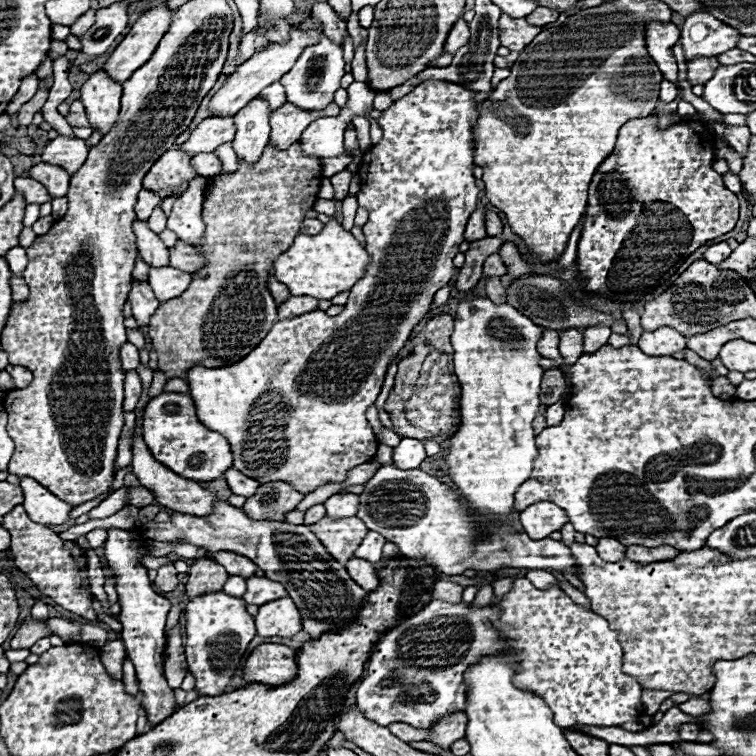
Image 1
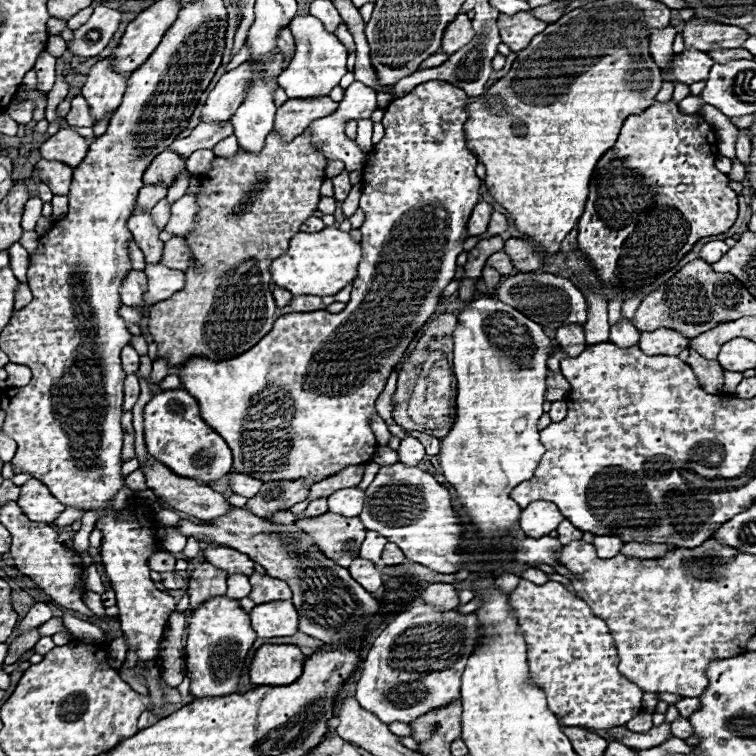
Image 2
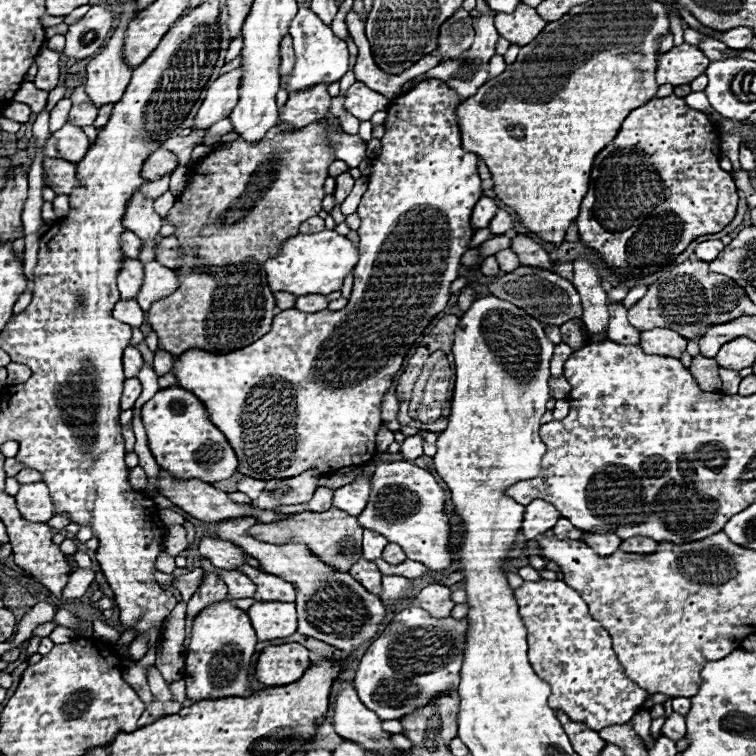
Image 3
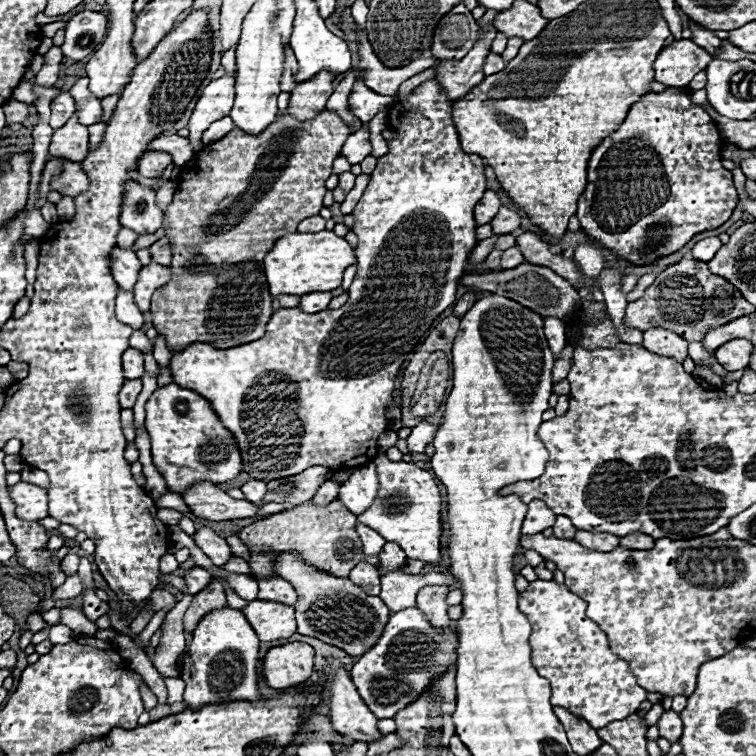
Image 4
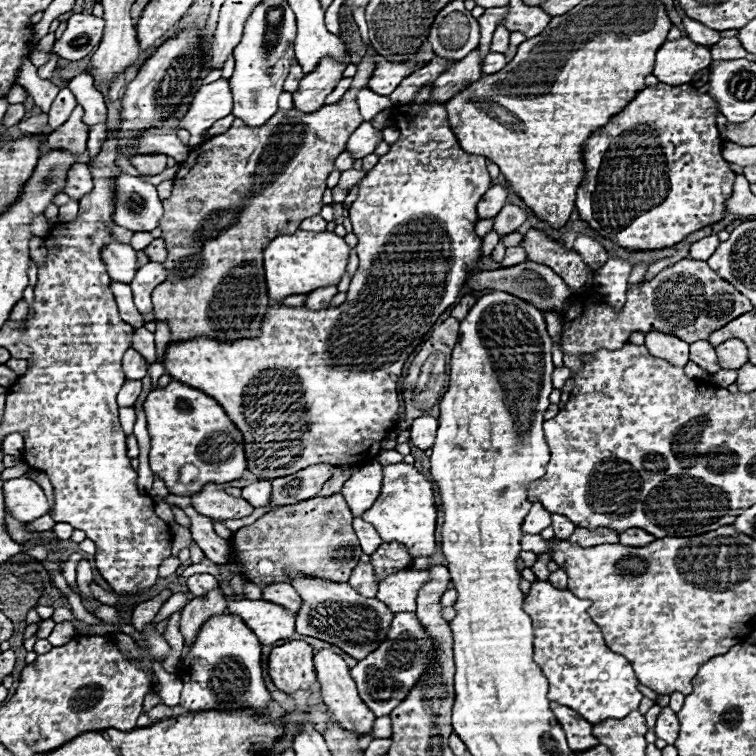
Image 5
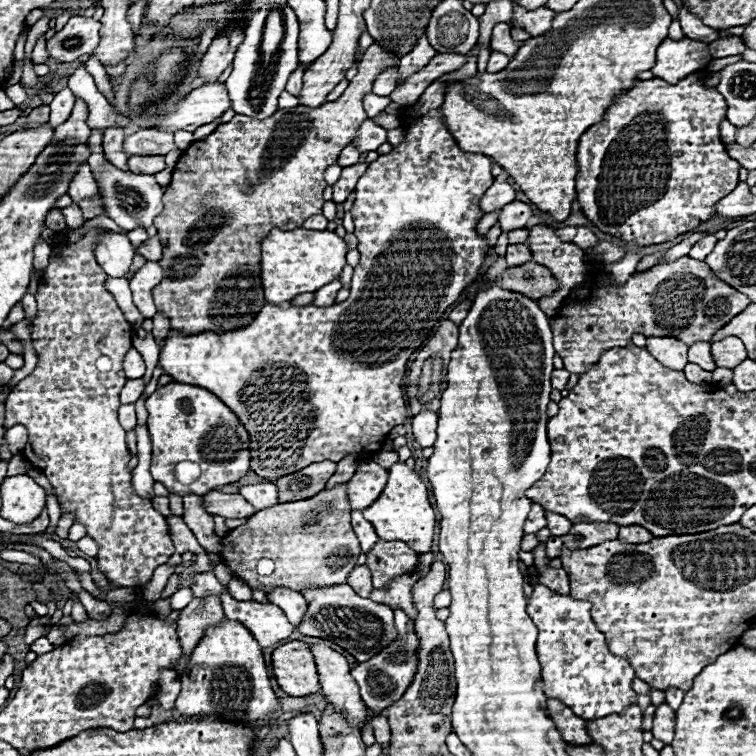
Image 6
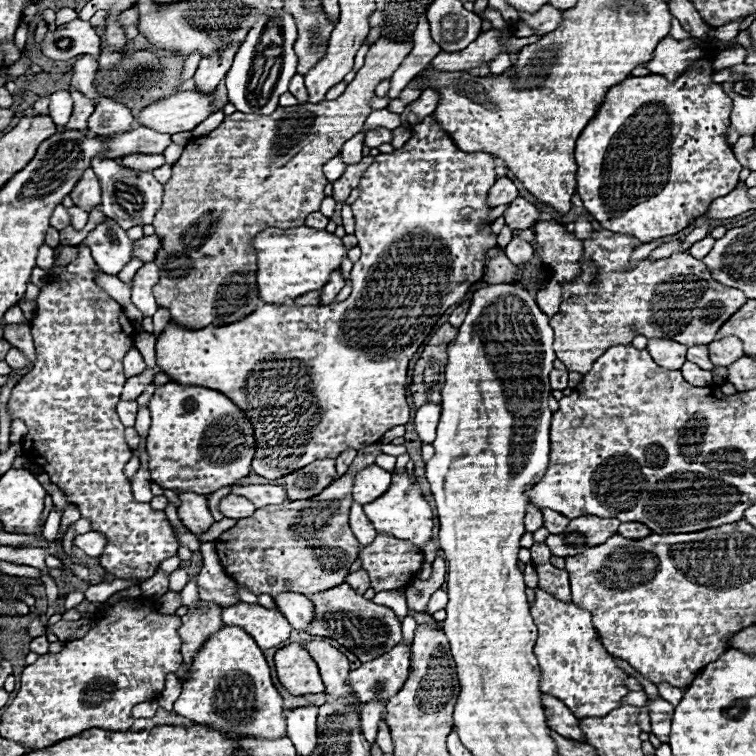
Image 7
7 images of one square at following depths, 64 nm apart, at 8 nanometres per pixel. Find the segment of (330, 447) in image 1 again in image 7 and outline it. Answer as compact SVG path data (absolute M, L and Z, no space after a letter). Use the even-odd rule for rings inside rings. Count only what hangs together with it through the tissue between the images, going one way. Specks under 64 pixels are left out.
M426 116L422 124L412 128L410 140L394 150L392 154L378 154L372 162L372 166L364 172L360 178L360 196L352 204L354 218L356 218L356 238L358 246L362 250L360 260L354 264L352 274L354 274L354 290L348 300L340 304L330 304L330 306L284 306L284 304L264 304L258 310L254 310L246 320L228 324L228 326L210 326L206 330L186 330L178 328L176 324L168 324L162 336L156 340L156 362L170 376L170 380L178 380L180 384L202 384L204 388L214 388L222 392L226 398L230 398L250 420L254 438L256 438L256 448L270 448L270 446L302 446L308 444L308 462L298 462L298 468L304 468L306 464L322 458L338 458L346 448L362 450L370 444L380 442L380 438L392 430L394 426L406 424L410 418L410 408L406 404L406 372L408 372L408 362L414 356L414 352L424 344L432 328L436 326L438 318L454 304L458 304L468 288L478 282L484 274L484 252L496 246L496 236L490 232L490 224L484 224L490 208L486 206L486 192L494 184L496 174L494 174L494 156L484 154L484 152L462 152L458 146L452 142L452 138L438 126L434 116ZM462 208L474 208L470 216L462 216Z

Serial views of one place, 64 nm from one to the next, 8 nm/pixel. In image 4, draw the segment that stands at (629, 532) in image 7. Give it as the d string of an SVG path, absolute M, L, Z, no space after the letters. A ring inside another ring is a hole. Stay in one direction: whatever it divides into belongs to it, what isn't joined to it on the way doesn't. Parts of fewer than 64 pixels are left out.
M630 534L626 538L620 538L620 546L630 548L630 550L650 550L654 548L654 538L646 534Z

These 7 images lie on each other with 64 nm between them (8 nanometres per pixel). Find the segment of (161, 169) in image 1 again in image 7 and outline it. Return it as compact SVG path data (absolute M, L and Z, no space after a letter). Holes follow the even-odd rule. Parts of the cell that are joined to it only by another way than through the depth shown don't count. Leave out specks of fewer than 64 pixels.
M130 154L122 158L126 168L134 168L138 172L152 172L160 166L164 166L164 156L162 154Z

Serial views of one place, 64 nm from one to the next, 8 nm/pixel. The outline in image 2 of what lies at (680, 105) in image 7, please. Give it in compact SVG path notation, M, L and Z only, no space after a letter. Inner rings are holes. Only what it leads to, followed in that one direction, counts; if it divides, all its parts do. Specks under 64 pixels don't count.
M654 104L642 114L624 120L614 148L598 160L586 210L578 222L578 248L592 262L602 286L622 290L646 286L660 274L674 270L698 240L732 228L738 216L738 194L730 190L728 176L716 170L716 152L716 130L698 114L680 114L678 104Z

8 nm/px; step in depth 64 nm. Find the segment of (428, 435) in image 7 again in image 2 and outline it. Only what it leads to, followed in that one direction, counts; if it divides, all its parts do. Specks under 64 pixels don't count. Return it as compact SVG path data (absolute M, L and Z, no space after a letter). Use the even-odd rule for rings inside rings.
M406 436L396 452L398 452L398 462L402 462L404 466L418 466L418 462L424 458L424 446L420 444L420 440L412 436Z

